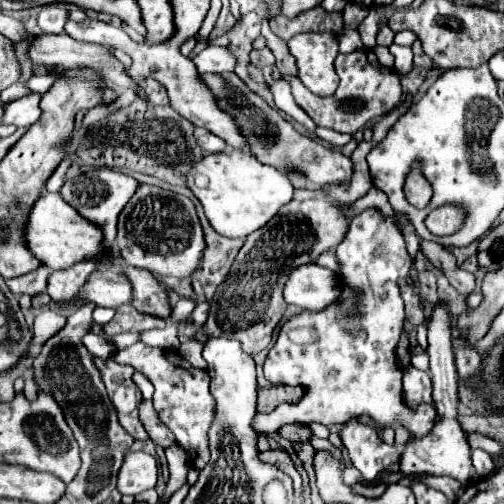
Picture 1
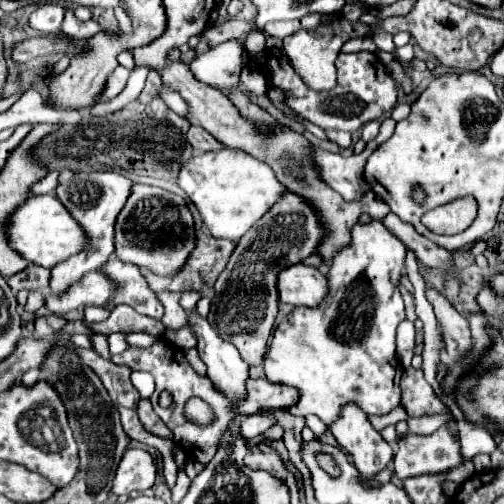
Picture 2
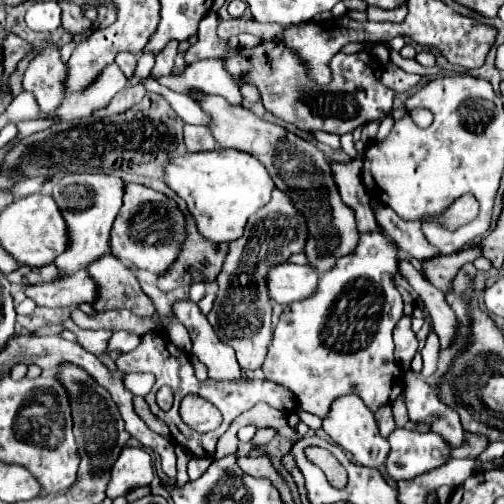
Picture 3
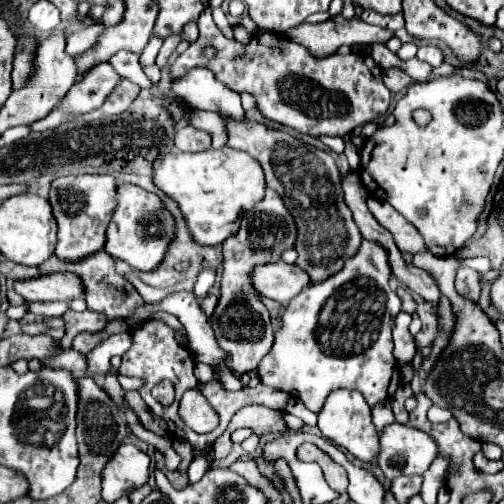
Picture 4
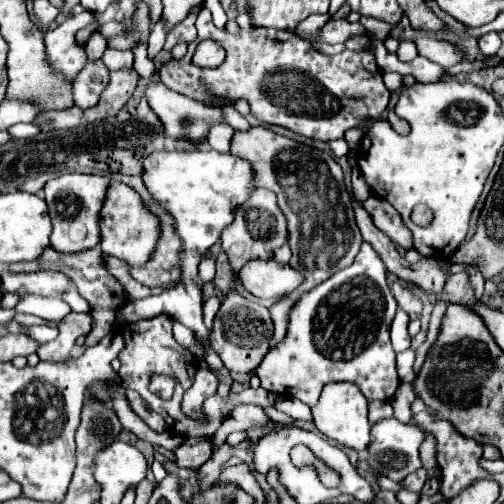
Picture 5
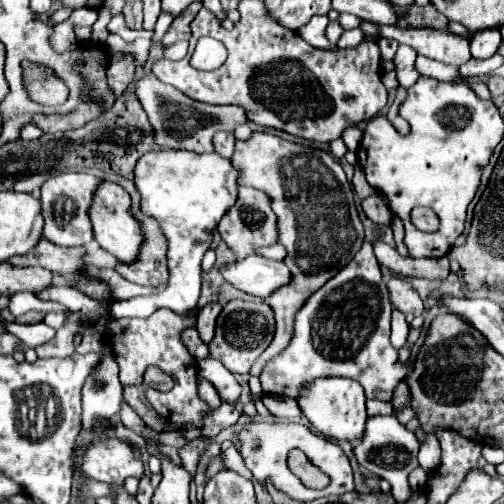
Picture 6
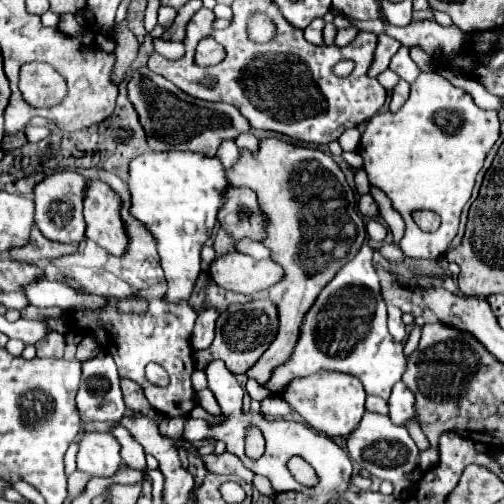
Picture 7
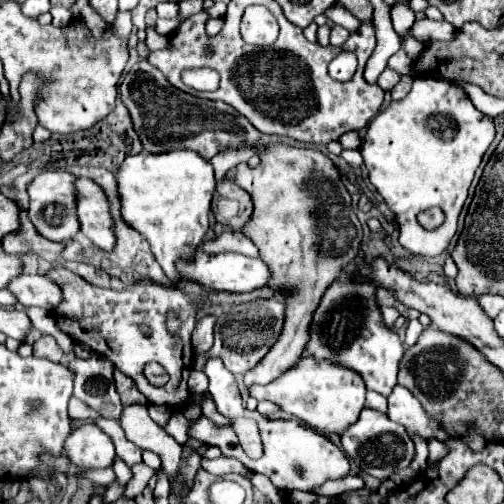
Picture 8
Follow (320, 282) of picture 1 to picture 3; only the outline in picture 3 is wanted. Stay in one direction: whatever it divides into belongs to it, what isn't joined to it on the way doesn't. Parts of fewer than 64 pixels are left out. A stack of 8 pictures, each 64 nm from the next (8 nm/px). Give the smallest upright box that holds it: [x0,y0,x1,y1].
[266,262,318,304]

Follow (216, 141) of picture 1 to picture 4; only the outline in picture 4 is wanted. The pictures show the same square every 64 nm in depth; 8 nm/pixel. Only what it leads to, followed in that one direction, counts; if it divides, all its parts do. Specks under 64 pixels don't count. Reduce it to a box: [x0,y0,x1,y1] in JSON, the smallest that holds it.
[174,126,210,152]

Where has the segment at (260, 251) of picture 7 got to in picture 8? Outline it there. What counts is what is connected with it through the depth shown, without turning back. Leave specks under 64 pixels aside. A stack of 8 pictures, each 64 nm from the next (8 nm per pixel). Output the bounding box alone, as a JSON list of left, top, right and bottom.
[202,230,258,258]

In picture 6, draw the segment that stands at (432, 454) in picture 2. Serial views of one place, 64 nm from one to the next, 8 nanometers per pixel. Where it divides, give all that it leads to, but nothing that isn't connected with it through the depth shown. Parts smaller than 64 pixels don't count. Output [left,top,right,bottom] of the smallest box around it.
[354,416,418,498]

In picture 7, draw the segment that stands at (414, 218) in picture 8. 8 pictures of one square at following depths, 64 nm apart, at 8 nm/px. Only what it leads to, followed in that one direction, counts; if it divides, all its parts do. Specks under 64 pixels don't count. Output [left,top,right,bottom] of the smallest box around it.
[358,72,500,258]

